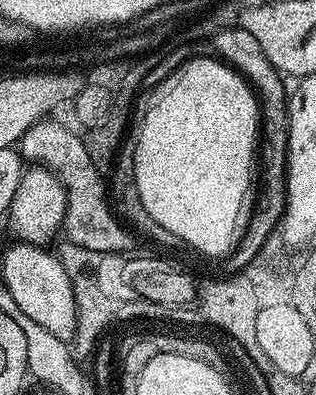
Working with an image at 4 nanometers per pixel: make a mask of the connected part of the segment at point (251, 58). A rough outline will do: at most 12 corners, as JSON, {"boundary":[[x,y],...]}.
{"boundary":[[229,24],[216,57],[255,91],[259,189],[227,256],[248,271],[285,216],[289,103],[259,40]]}

